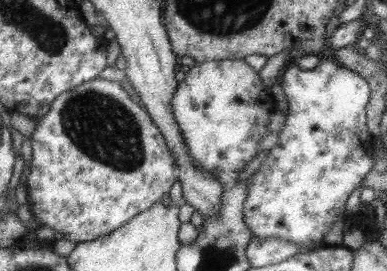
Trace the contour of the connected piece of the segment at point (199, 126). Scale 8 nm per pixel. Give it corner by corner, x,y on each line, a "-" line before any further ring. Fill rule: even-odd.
214,60
190,67
185,79
179,83
179,89
174,93
175,120
182,130
186,147
193,156
193,162
202,171
215,176
219,184
227,187
237,183
241,171
245,169
247,161
260,152
259,143
269,133
269,117
273,113
273,107
267,105
267,91
261,89
261,85
255,89
251,83
263,83
259,75
244,60

